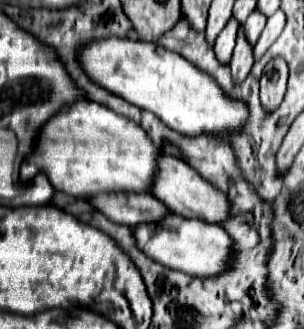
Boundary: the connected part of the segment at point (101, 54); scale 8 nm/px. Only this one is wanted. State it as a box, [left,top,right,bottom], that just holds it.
[77,37,247,137]

